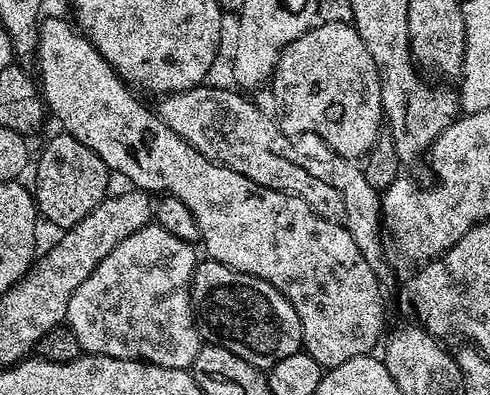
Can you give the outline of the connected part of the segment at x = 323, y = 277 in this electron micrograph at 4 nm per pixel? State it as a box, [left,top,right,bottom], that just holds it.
[36,18,384,369]

